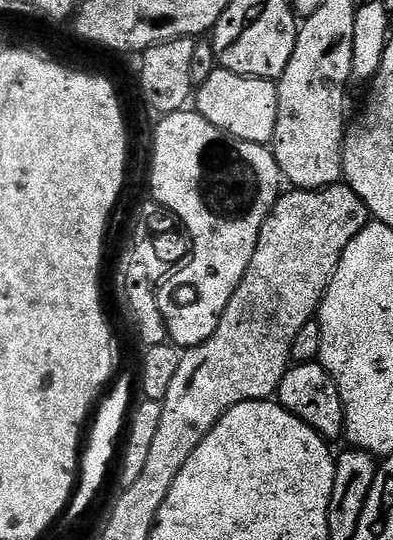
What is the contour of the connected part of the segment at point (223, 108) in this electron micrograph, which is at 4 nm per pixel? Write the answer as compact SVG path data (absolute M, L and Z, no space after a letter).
M213 70L203 84L195 90L195 110L215 128L235 136L235 140L247 140L260 146L272 143L275 136L275 120L279 116L279 96L276 81L268 78L239 76L230 70Z

